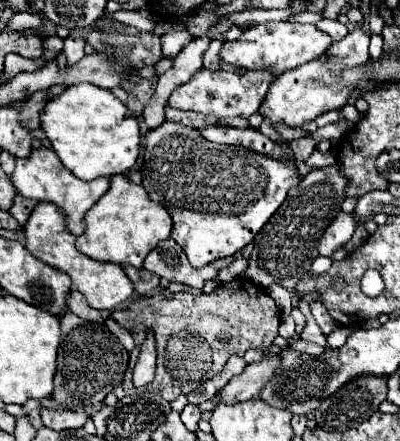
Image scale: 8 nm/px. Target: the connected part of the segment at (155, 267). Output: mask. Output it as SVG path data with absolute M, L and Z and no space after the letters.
M173 239L159 241L159 245L147 255L143 267L167 281L185 283L197 289L201 289L207 279L217 277L217 269L213 265L205 265L201 269L191 267L187 255Z

